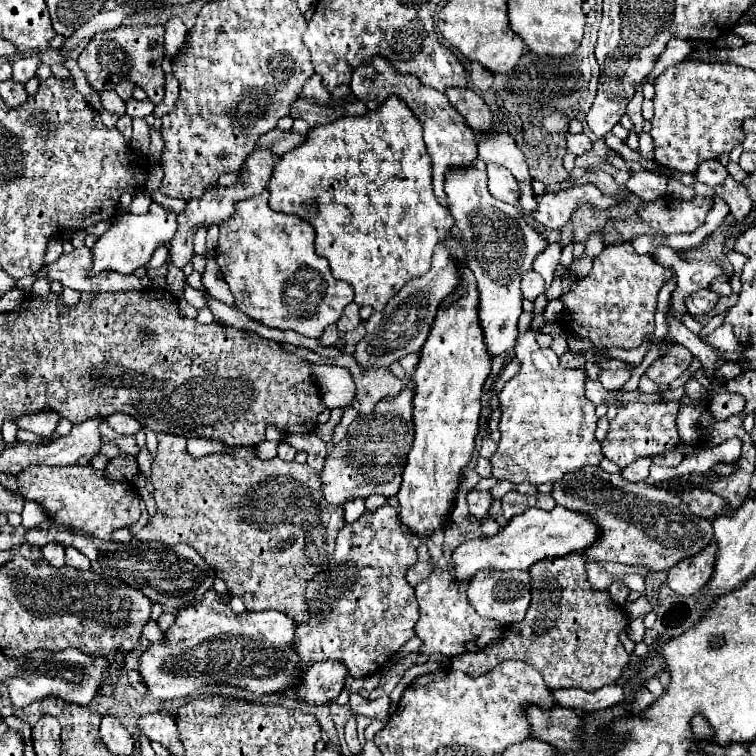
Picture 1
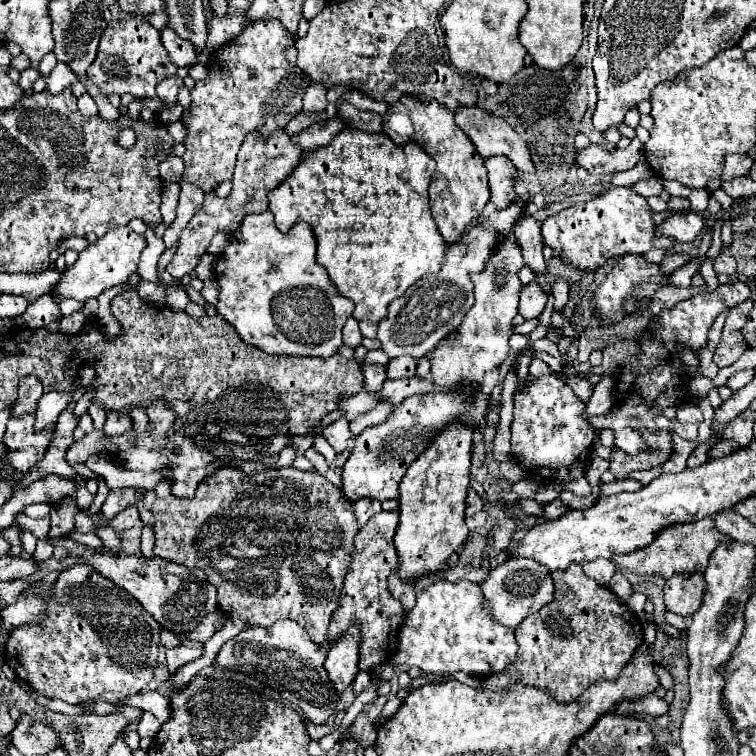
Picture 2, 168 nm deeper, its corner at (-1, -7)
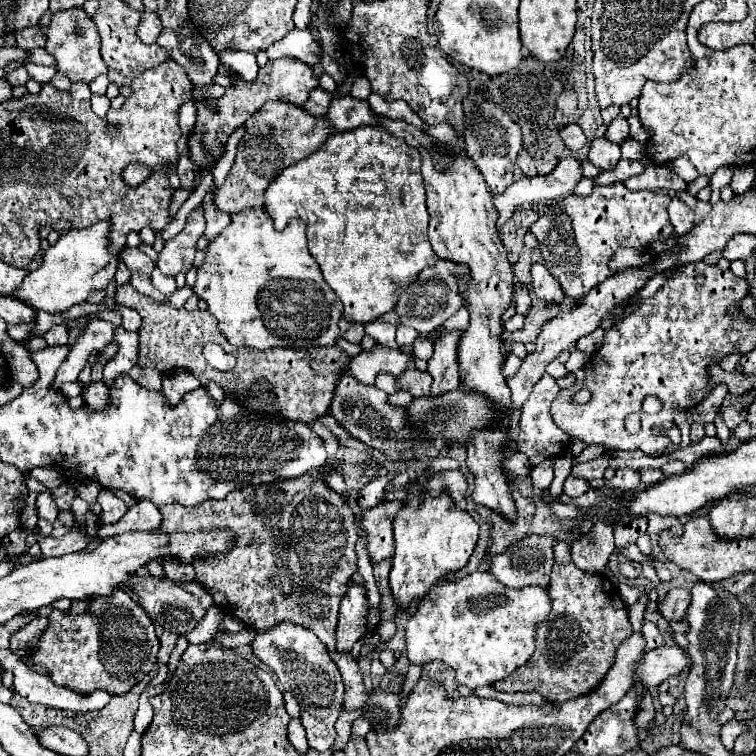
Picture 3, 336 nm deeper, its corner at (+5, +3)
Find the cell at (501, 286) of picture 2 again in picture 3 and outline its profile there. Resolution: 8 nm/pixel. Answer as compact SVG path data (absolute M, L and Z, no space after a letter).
M462 330L444 334L434 342L434 354L428 360L428 372L434 378L430 396L458 388L458 336L462 336Z

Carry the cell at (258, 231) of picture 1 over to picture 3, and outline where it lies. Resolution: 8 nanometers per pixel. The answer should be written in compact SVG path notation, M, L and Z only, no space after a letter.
M250 208L232 214L232 222L212 240L206 248L206 258L198 268L198 280L194 290L206 300L208 310L218 318L220 332L232 346L252 346L258 350L288 346L288 348L314 348L332 346L340 338L338 320L344 304L336 298L334 290L326 284L322 270L306 248L306 224L292 220L282 232L274 230L274 224L264 208Z

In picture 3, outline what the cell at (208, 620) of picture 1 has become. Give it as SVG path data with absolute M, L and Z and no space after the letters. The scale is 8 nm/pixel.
M282 622L282 624L274 624L274 628L258 630L250 646L254 656L272 668L272 672L282 680L282 688L286 692L292 692L300 708L304 708L302 726L306 728L310 748L318 752L328 750L336 740L334 722L342 708L344 684L338 666L330 658L326 646L318 640L314 632L290 622Z

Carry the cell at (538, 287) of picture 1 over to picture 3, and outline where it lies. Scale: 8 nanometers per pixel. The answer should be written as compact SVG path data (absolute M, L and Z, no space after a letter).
M516 284L514 288L514 304L516 304L516 312L518 314L528 314L530 312L530 292L526 284Z

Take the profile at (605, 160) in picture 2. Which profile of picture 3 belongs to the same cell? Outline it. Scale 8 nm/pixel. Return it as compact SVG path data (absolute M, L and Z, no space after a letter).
M594 138L590 142L588 160L602 170L614 170L620 160L620 146L606 140L606 138Z

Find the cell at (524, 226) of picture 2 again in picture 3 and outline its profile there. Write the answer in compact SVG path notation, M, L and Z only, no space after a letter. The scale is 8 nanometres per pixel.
M536 262L532 266L532 286L534 292L544 298L546 302L562 302L562 288L558 284L558 280L554 280L554 276L550 276L548 268L542 262Z

